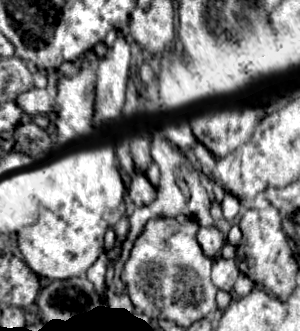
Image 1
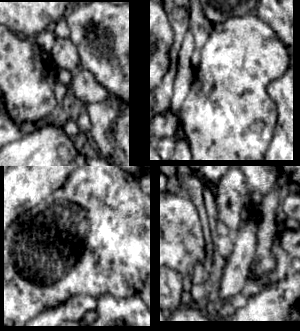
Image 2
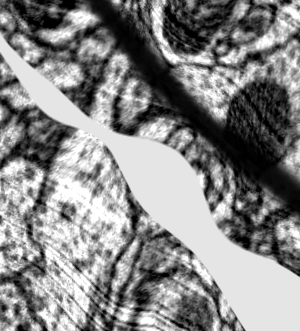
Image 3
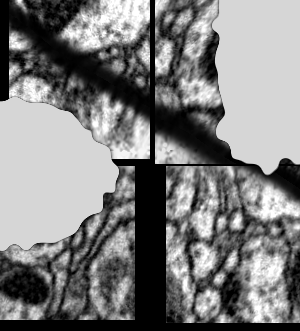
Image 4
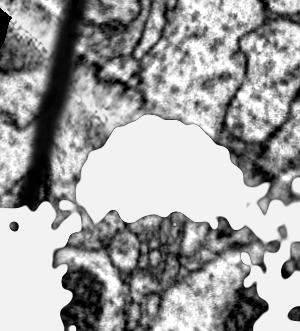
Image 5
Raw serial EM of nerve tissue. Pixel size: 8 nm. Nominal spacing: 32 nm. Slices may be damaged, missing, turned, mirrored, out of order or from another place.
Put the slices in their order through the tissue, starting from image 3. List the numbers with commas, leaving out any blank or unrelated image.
3, 5, 2, 4, 1

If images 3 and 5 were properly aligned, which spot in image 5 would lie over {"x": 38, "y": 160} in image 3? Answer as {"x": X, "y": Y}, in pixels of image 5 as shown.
{"x": 233, "y": 136}

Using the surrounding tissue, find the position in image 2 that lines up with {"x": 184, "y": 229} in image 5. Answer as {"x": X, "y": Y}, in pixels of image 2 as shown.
{"x": 227, "y": 266}

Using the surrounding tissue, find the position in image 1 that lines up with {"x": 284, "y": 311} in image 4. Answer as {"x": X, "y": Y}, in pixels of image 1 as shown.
{"x": 295, "y": 271}

